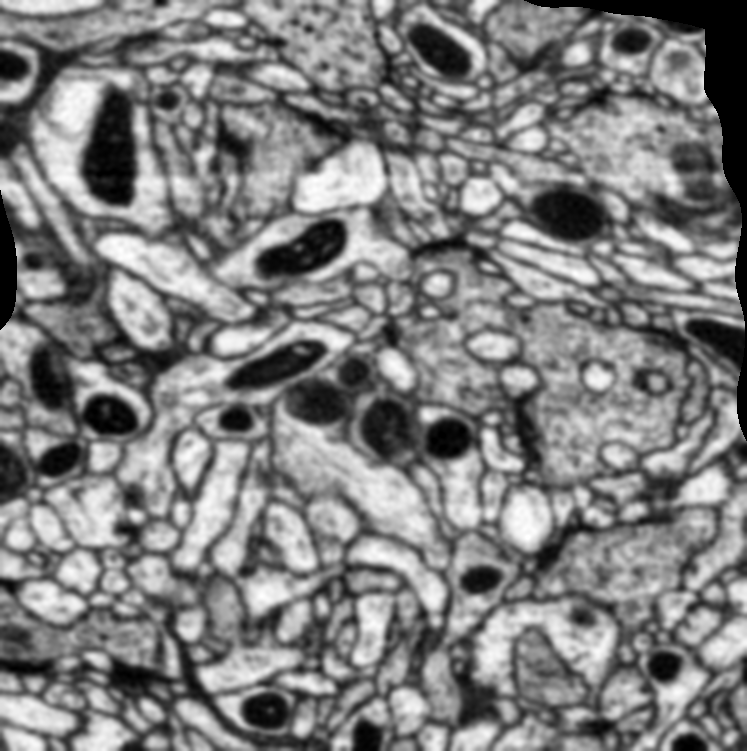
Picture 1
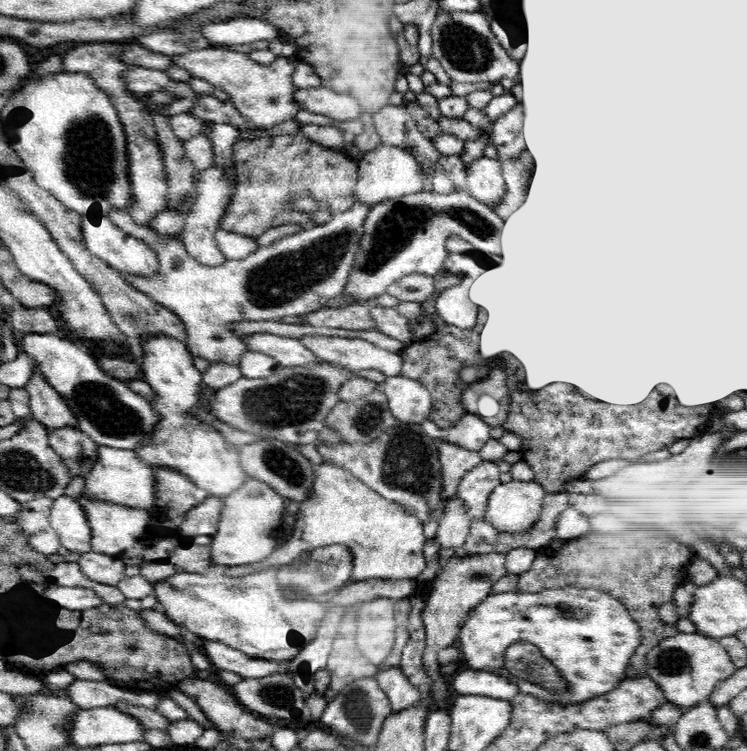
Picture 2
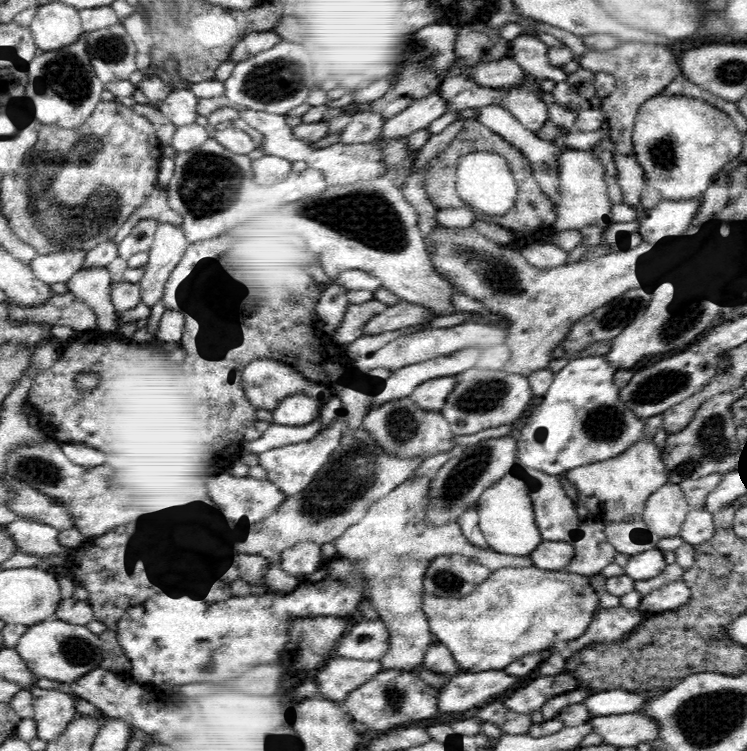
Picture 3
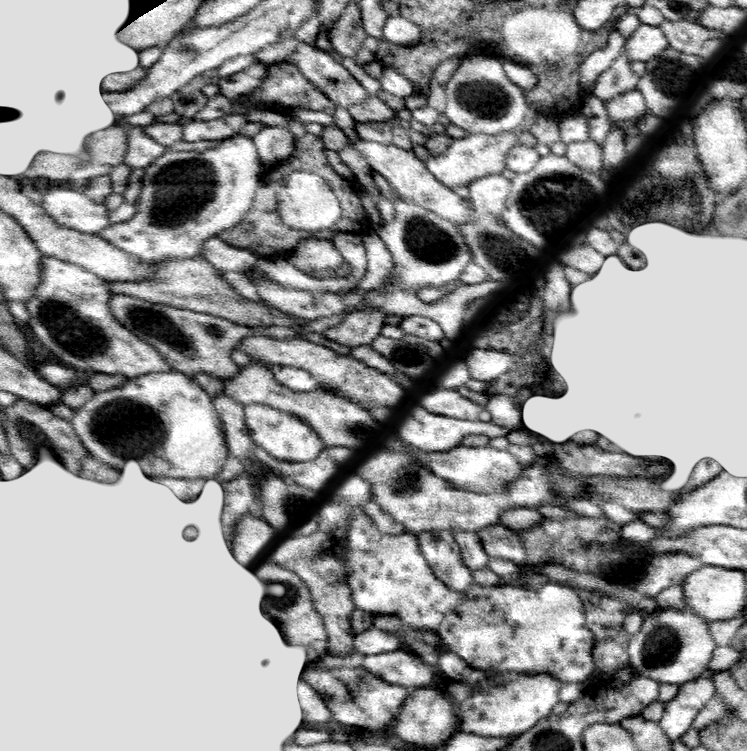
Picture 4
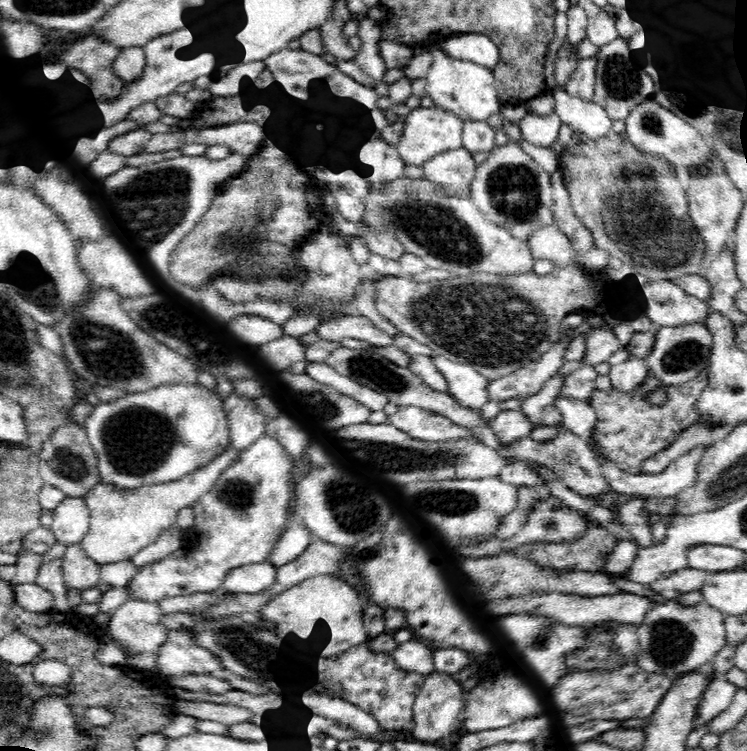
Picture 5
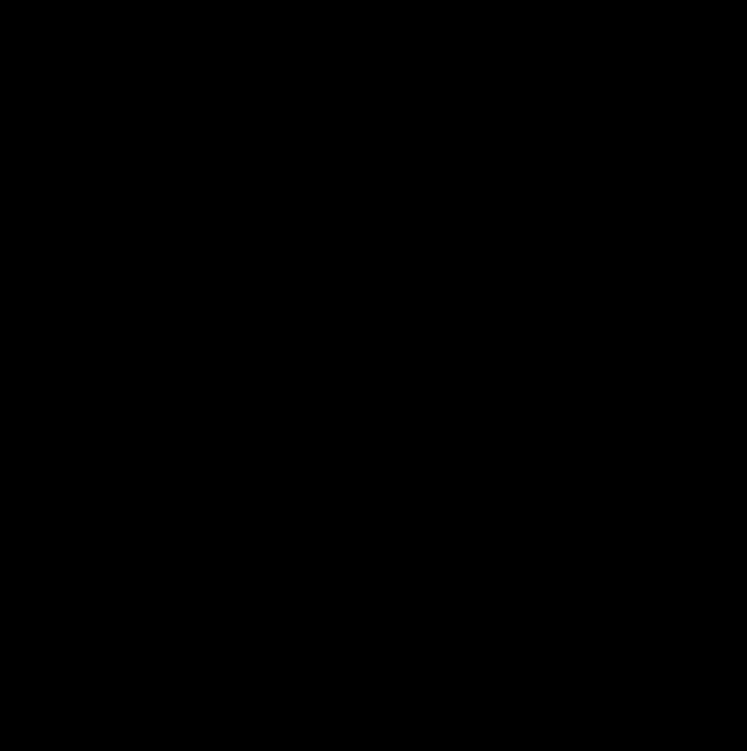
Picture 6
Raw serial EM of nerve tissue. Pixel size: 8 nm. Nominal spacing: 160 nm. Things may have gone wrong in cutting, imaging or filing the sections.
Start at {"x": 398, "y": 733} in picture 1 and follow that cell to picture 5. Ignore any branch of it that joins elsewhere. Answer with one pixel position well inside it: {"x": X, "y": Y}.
{"x": 412, "y": 656}

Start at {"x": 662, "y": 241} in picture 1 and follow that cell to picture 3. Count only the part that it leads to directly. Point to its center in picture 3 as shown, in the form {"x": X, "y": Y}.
{"x": 54, "y": 268}

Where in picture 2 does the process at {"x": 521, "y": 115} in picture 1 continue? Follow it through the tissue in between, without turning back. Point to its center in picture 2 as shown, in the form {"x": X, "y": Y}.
{"x": 511, "y": 134}

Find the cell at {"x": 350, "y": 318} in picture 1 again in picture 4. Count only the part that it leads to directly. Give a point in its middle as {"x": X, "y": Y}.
{"x": 344, "y": 375}

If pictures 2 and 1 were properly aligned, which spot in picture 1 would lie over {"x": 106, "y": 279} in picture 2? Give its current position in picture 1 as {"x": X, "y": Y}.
{"x": 104, "y": 271}

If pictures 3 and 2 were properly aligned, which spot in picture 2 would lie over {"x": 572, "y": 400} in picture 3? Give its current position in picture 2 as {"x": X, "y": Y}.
{"x": 186, "y": 414}

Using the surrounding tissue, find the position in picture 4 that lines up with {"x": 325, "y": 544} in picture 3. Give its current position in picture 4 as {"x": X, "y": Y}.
{"x": 407, "y": 526}

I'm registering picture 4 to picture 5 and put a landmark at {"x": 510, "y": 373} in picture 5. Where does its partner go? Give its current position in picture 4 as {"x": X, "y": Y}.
{"x": 509, "y": 341}

